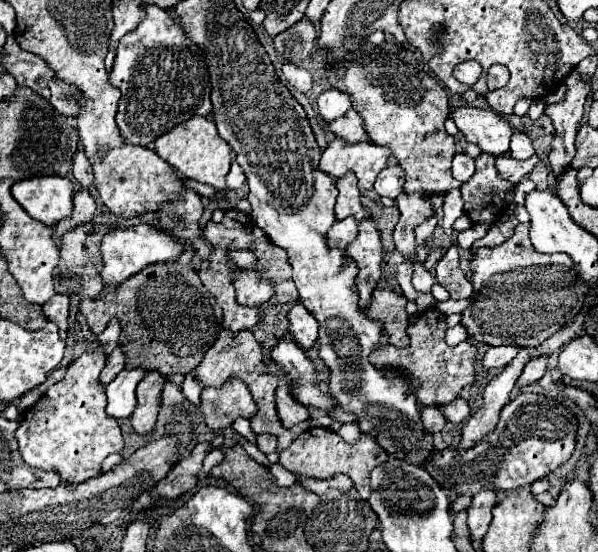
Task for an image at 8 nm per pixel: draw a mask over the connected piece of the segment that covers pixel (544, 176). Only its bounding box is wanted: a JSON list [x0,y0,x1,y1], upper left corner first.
[530,162,548,190]

